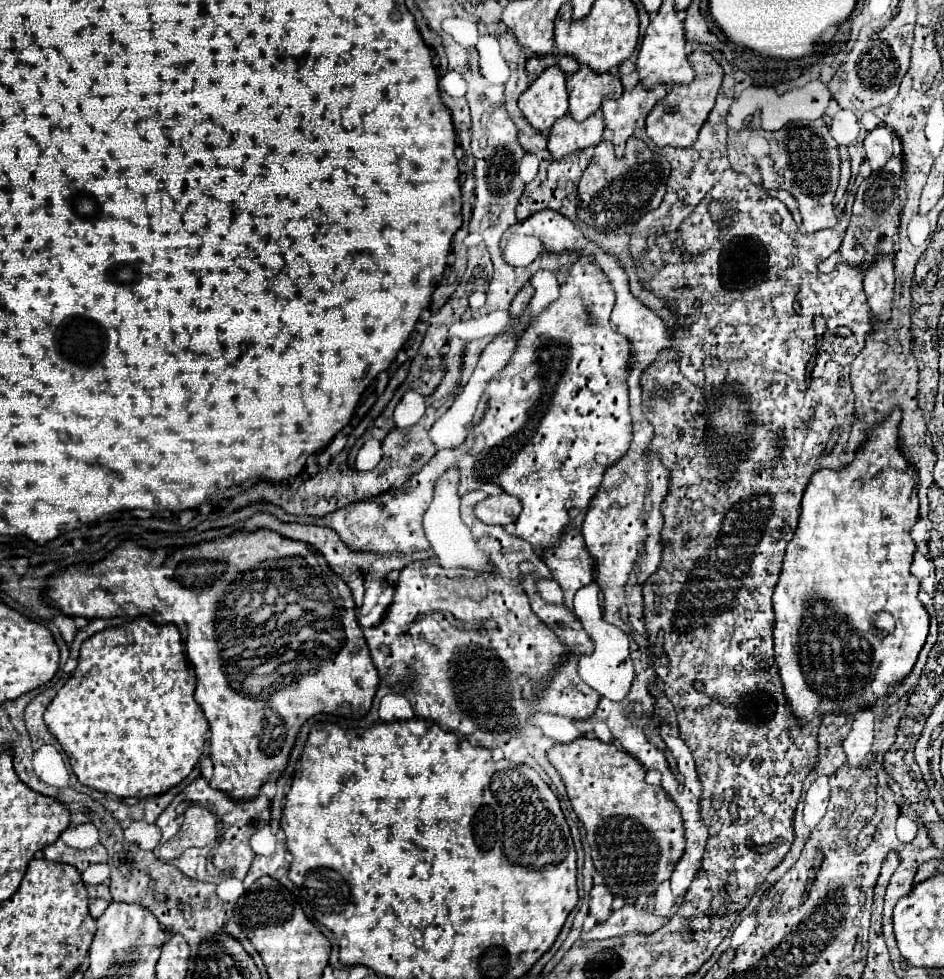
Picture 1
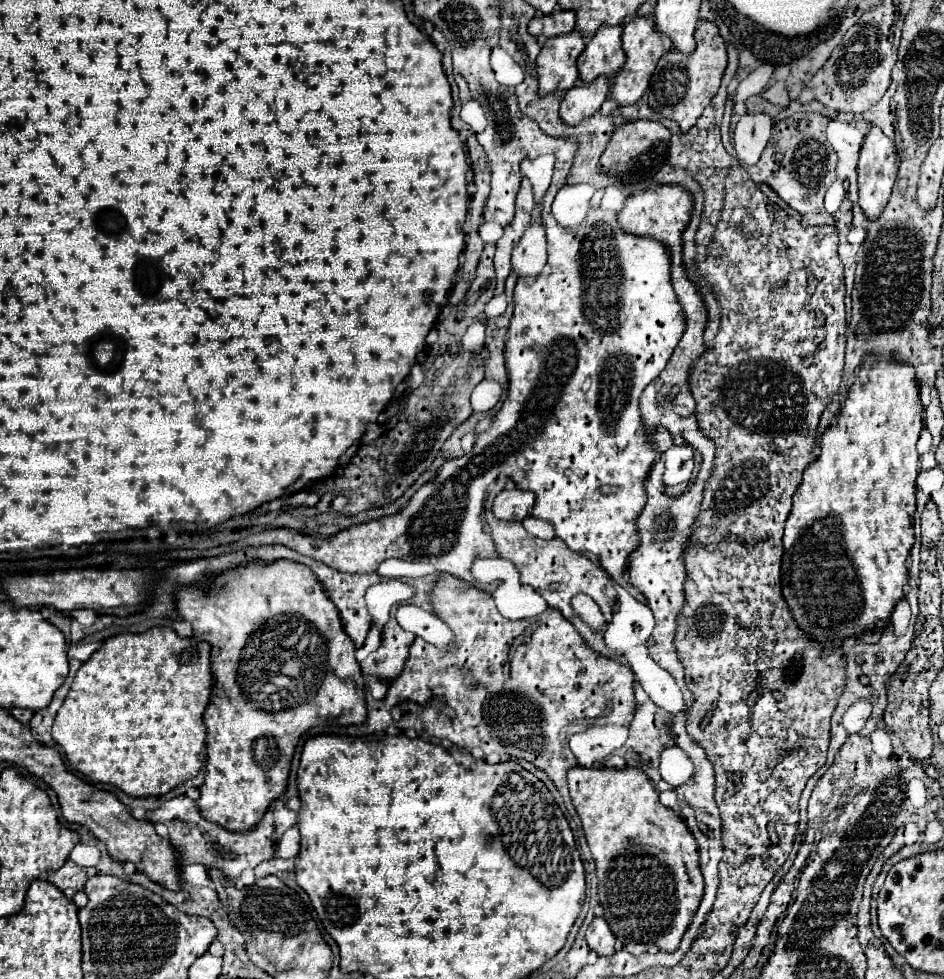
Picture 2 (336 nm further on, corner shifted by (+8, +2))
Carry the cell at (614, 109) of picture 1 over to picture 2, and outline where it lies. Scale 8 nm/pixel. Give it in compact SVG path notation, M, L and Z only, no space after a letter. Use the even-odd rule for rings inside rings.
M652 16L648 18L632 18L628 24L624 24L622 32L622 44L626 52L626 64L622 72L618 72L612 80L612 98L618 106L632 106L636 104L642 94L646 92L650 84L650 76L658 64L658 60L672 50L672 42L666 36L660 36L652 24Z

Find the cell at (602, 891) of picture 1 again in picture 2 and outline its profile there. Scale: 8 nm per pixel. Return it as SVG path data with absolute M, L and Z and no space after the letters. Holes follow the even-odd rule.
M596 916L592 920L592 924L588 926L586 942L588 942L590 950L594 950L598 956L610 956L610 952L614 950L616 938L614 938L608 922L602 916Z

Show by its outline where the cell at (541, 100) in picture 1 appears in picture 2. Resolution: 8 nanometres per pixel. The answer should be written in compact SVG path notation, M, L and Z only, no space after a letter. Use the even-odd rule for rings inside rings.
M578 30L564 36L548 38L536 60L538 96L562 94L578 80L576 58L584 50L584 40Z

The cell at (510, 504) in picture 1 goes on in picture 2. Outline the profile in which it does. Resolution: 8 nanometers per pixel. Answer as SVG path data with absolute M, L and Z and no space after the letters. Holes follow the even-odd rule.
M502 490L492 504L492 514L500 520L524 520L534 506L534 494L526 490Z

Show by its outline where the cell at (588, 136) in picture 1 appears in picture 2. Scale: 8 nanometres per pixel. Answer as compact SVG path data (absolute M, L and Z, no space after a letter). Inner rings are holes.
M604 76L596 78L592 84L582 84L570 88L560 104L560 118L568 126L576 126L582 120L594 116L602 102L608 98L608 80Z

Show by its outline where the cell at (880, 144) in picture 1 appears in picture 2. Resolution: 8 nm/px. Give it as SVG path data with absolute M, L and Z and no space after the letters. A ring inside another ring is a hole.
M872 126L862 142L860 160L858 160L858 194L860 194L858 204L868 220L878 220L880 212L884 212L884 206L888 204L892 186L896 182L898 164L900 164L900 158L896 154L894 142L878 126Z

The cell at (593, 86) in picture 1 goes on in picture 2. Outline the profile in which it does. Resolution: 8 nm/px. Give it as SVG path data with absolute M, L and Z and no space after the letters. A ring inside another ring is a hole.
M622 26L618 28L600 28L596 36L588 42L584 52L578 56L578 72L584 84L596 80L598 76L614 76L624 66L622 50Z

